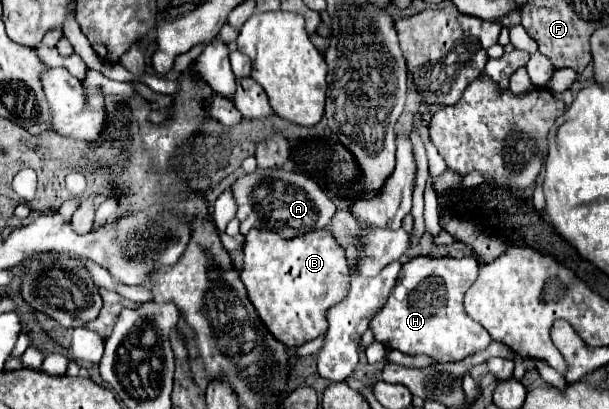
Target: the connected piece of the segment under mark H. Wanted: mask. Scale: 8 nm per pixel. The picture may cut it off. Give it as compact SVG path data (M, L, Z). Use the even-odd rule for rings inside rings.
M418 256L408 260L402 266L402 272L398 276L398 282L386 302L386 306L370 320L370 330L374 334L374 340L384 344L390 350L400 350L402 354L410 356L430 356L436 362L458 362L464 360L466 356L472 356L480 350L486 350L488 344L492 342L488 330L480 324L476 324L472 318L466 316L462 298L466 290L474 284L478 276L478 262L472 258L430 258L430 256Z

